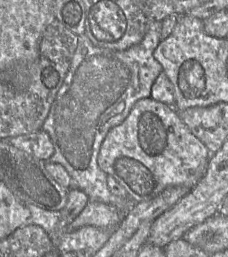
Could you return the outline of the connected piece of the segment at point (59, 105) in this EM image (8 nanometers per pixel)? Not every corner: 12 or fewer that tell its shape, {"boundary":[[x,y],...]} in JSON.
{"boundary":[[162,21],[122,51],[79,35],[41,128],[49,161],[89,202],[111,193],[98,154],[163,71]]}

